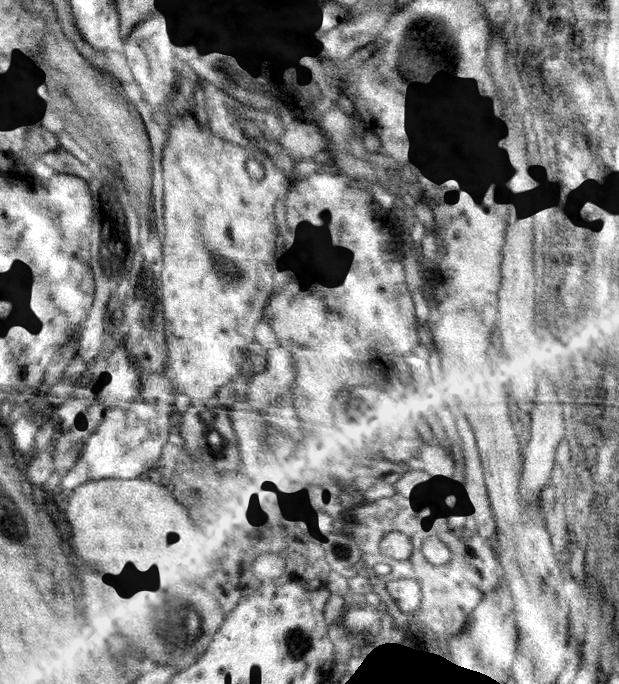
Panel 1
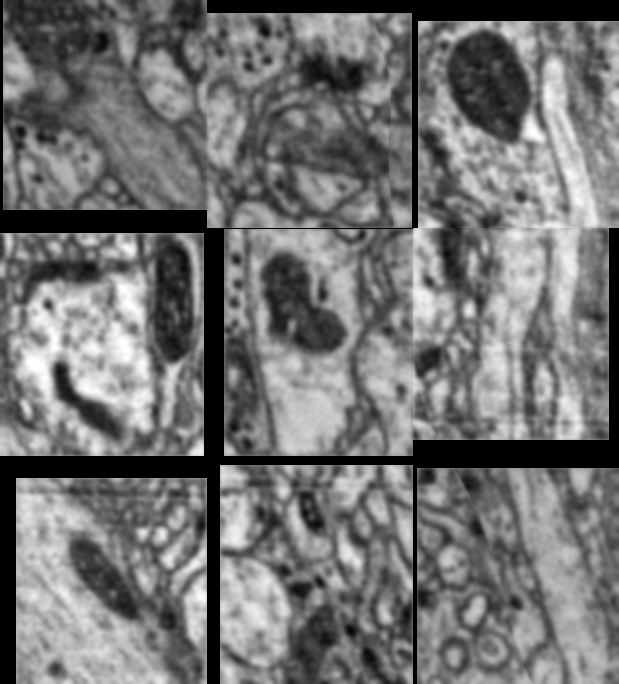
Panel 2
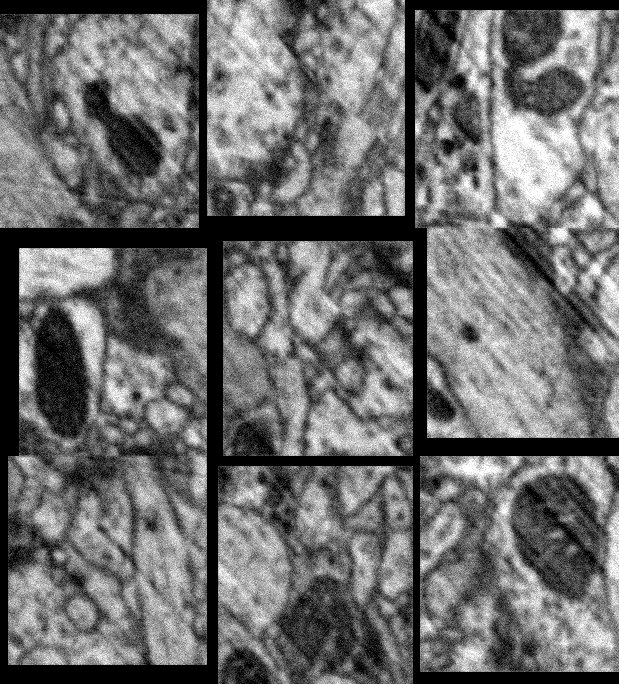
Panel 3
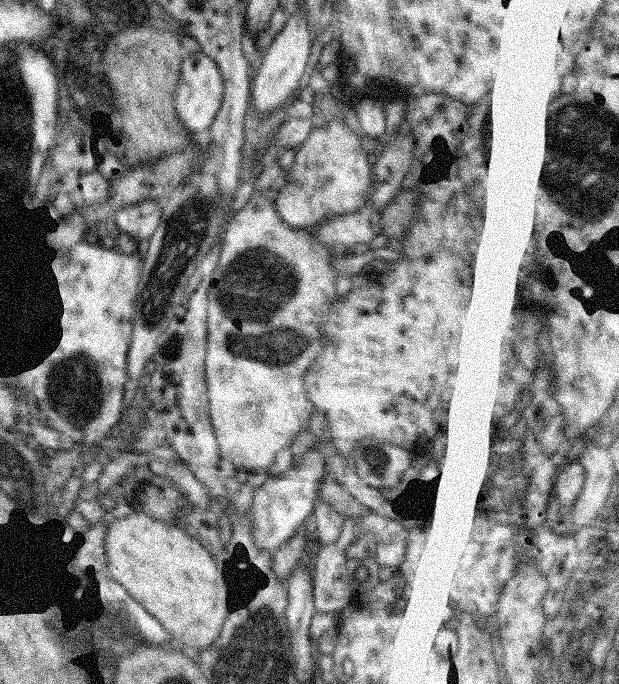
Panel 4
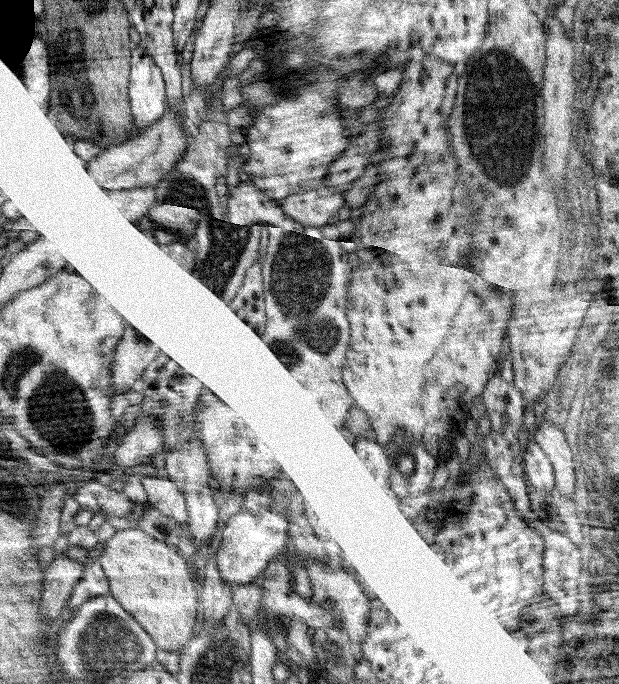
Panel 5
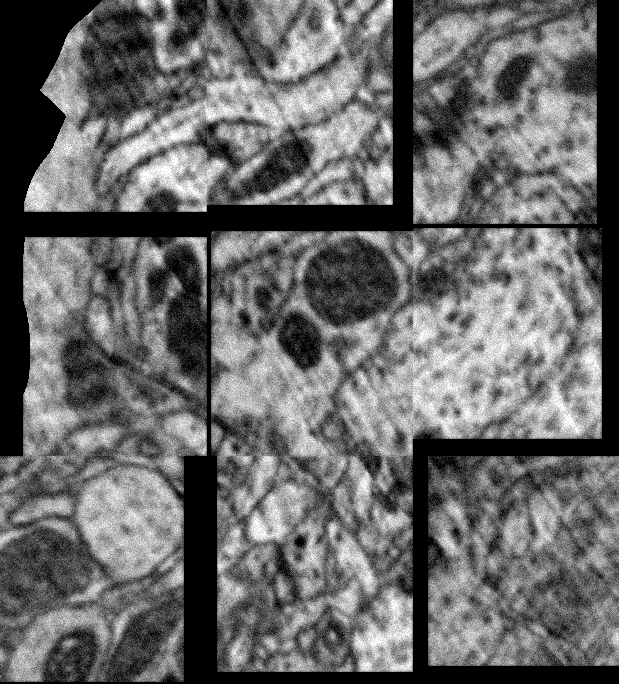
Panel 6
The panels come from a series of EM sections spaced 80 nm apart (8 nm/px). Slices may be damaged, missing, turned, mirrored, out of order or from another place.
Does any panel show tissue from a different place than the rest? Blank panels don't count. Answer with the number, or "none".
none

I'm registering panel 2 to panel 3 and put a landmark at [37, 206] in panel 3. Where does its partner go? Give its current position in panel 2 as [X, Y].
[35, 512]

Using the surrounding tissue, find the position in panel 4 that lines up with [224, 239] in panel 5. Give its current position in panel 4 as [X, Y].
[174, 249]

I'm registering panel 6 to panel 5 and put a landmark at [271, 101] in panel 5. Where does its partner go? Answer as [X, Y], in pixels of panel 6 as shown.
[434, 149]

